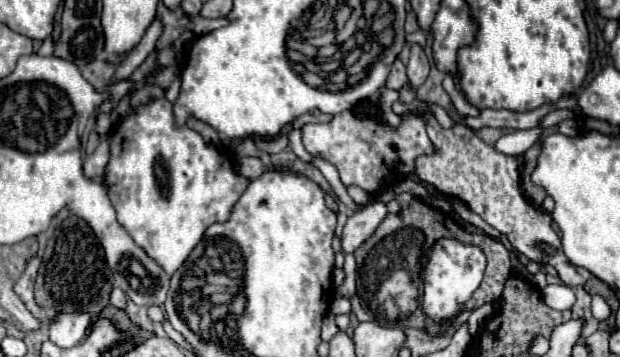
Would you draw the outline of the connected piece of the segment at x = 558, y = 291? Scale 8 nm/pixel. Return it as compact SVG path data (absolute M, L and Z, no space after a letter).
M548 284L542 290L542 298L554 310L568 310L576 302L572 288L570 286L564 286L564 284Z

